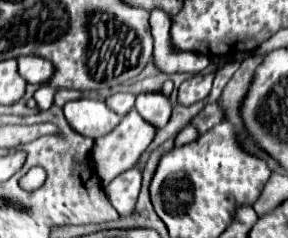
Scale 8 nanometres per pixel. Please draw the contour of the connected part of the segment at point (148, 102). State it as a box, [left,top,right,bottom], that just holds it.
[136,90,172,128]

